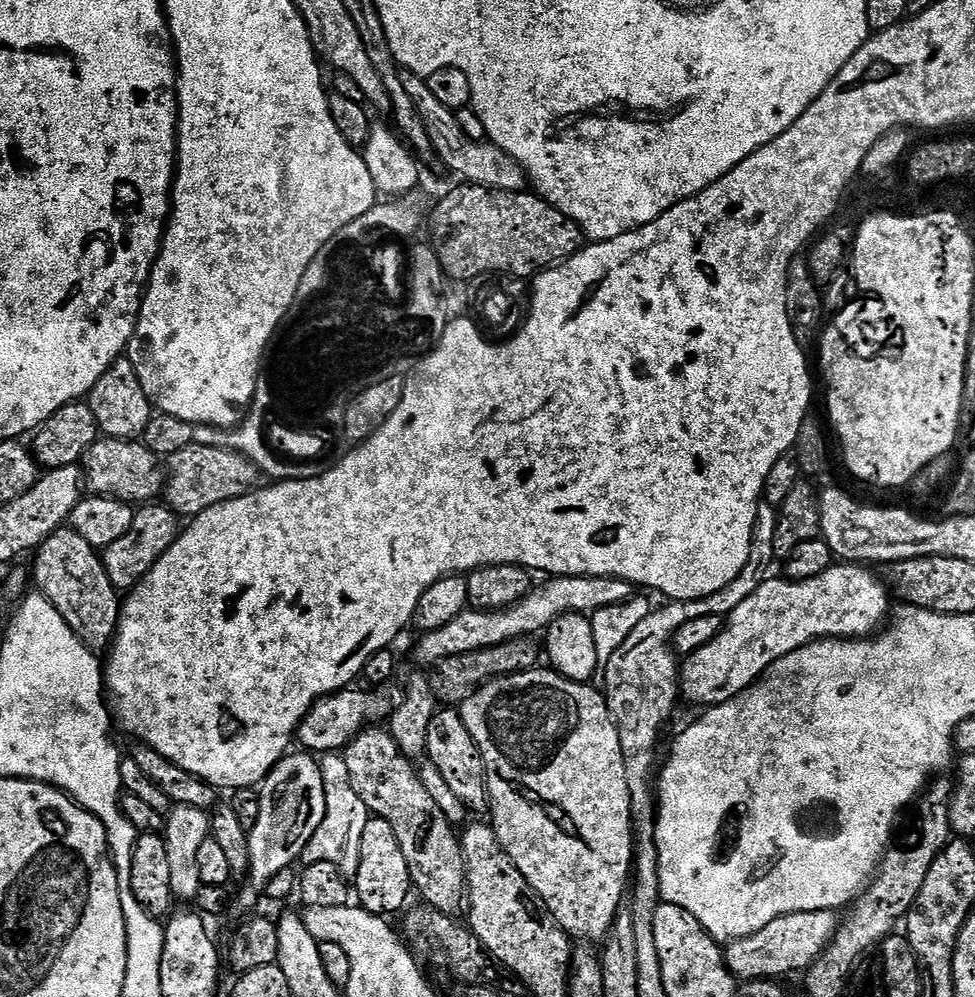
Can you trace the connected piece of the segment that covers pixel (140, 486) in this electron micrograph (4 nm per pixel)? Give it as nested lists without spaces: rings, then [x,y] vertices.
[[[96,439],[82,459],[82,484],[93,496],[109,496],[133,506],[155,501],[166,487],[166,468],[161,457],[135,440]]]

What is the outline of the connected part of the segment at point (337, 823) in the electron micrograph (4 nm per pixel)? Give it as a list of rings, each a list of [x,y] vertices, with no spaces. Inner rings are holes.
[[[328,754],[319,761],[322,786],[326,790],[326,814],[322,818],[322,826],[314,830],[314,838],[306,842],[306,850],[302,850],[299,863],[301,865],[314,862],[330,862],[345,878],[355,877],[358,862],[362,854],[362,830],[366,830],[366,822],[370,813],[366,802],[354,794],[354,786],[350,786],[350,774],[346,770],[343,755]]]

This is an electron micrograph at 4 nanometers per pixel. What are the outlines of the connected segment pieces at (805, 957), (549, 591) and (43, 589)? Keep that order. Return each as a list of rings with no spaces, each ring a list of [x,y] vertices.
[[[833,909],[810,910],[786,914],[782,918],[774,918],[770,926],[762,926],[754,934],[741,940],[731,941],[724,948],[724,961],[737,981],[776,980],[780,976],[788,976],[791,972],[803,973],[814,961],[821,959],[829,942],[836,937],[838,921]]]
[[[553,576],[545,581],[545,584],[537,583],[524,597],[510,606],[491,610],[469,606],[462,614],[458,614],[458,618],[446,622],[446,626],[438,626],[438,630],[423,633],[416,644],[417,662],[434,666],[458,654],[470,654],[474,650],[498,646],[502,642],[532,638],[543,633],[552,625],[554,618],[562,614],[591,614],[603,607],[626,603],[634,596],[633,584],[609,576]]]
[[[65,526],[40,544],[35,551],[34,570],[32,578],[37,588],[46,599],[55,606],[62,618],[66,620],[74,634],[94,653],[107,651],[115,639],[116,627],[120,620],[120,610],[122,602],[118,590],[110,582],[109,575],[106,574],[103,559],[99,556],[97,549],[92,548],[80,534],[70,526]]]

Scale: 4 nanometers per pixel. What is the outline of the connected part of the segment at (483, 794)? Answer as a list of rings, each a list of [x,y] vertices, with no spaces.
[[[437,710],[430,722],[428,735],[427,759],[432,759],[431,767],[442,774],[443,781],[450,786],[451,793],[468,809],[469,813],[487,813],[490,808],[488,799],[488,780],[484,776],[484,759],[470,738],[470,730],[466,730],[466,722],[462,722],[459,711]]]

